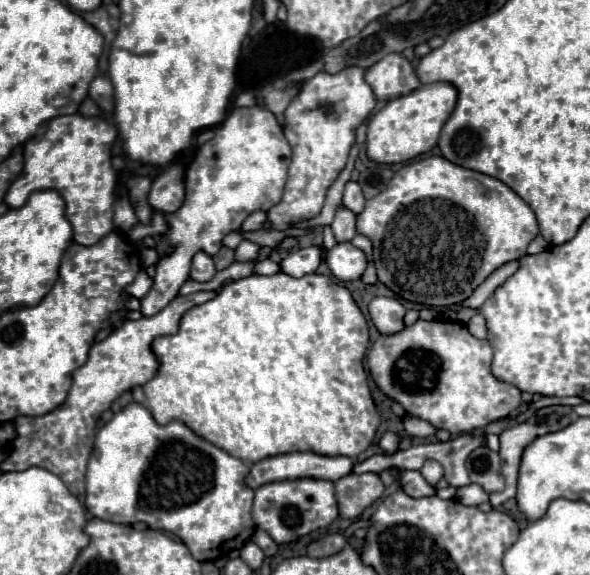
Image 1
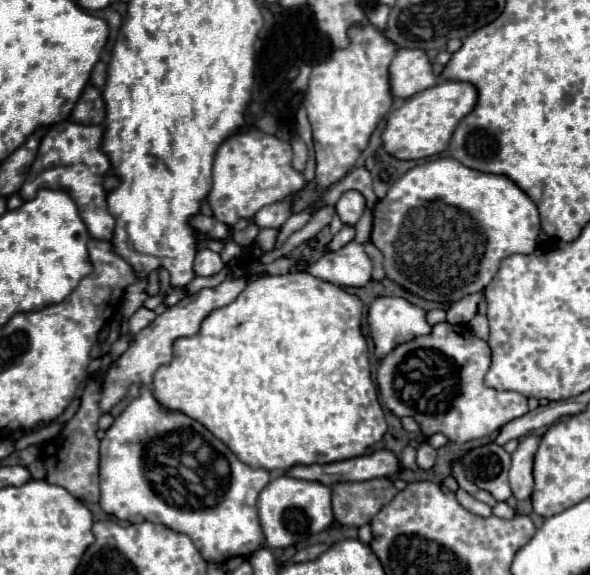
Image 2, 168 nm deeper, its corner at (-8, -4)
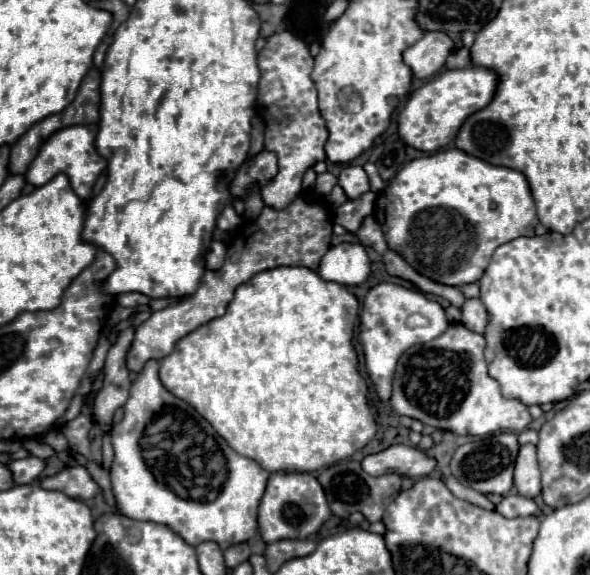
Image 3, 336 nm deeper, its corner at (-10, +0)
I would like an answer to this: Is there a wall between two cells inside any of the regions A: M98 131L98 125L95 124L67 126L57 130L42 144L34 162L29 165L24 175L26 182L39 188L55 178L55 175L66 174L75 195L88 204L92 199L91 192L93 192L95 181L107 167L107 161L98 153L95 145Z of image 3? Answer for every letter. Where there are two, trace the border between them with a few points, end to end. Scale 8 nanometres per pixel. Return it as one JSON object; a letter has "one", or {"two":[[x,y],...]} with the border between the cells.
{"A":"one"}

